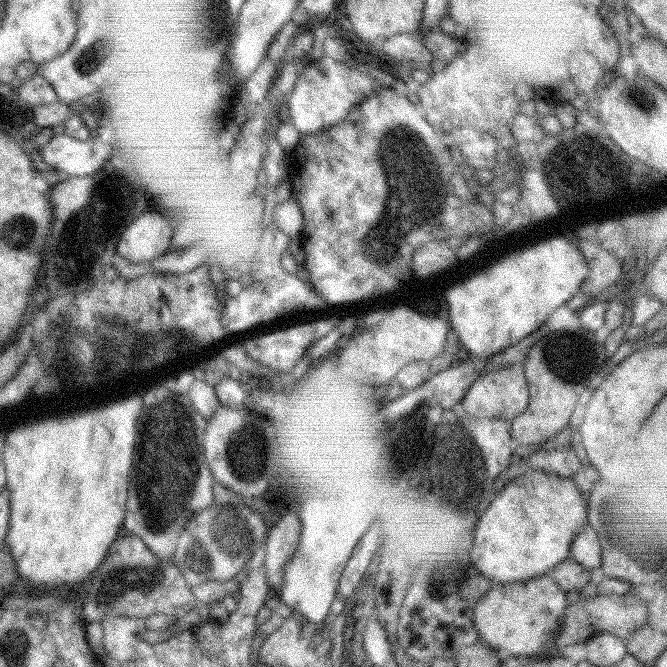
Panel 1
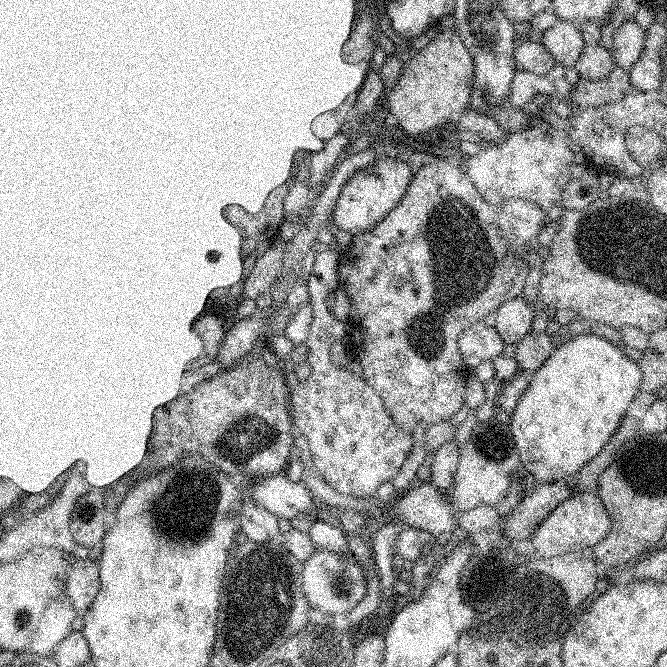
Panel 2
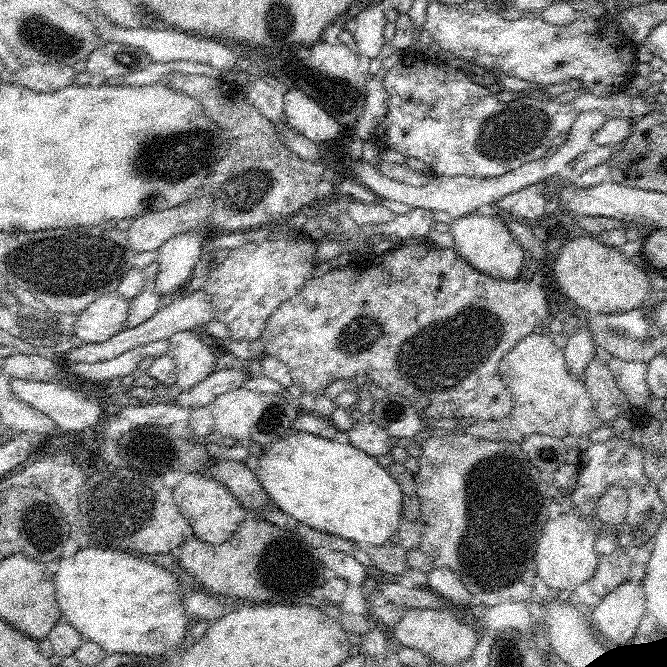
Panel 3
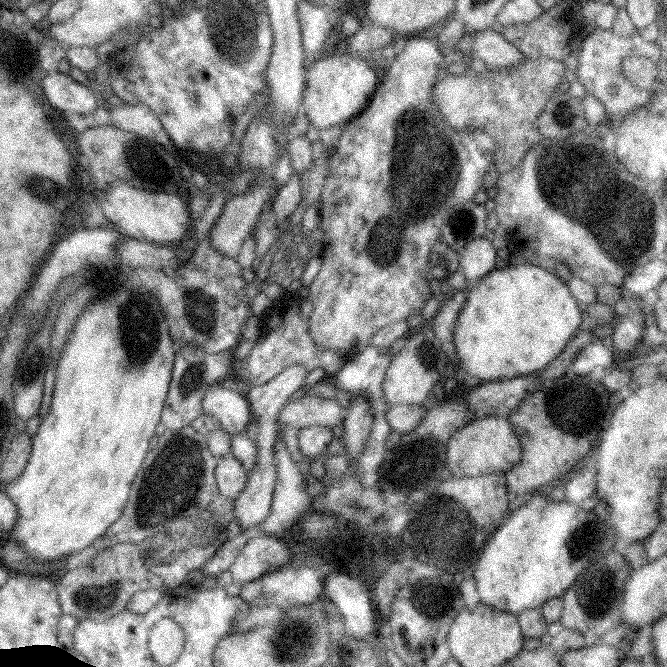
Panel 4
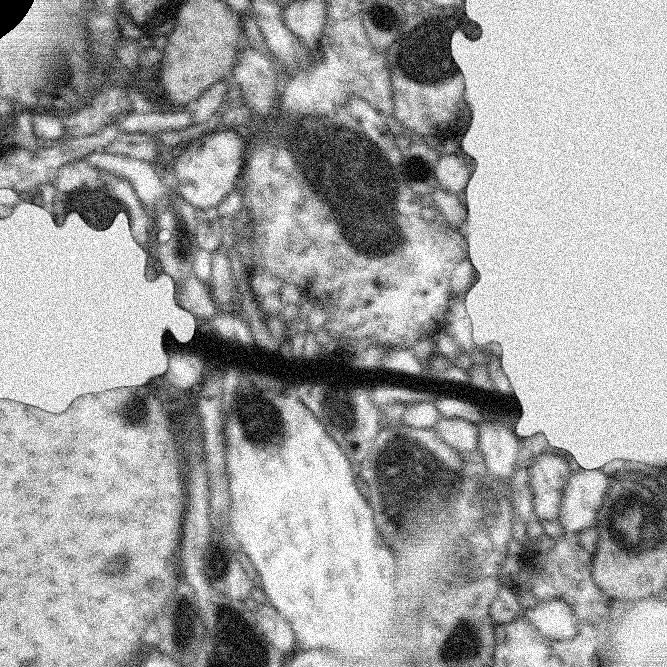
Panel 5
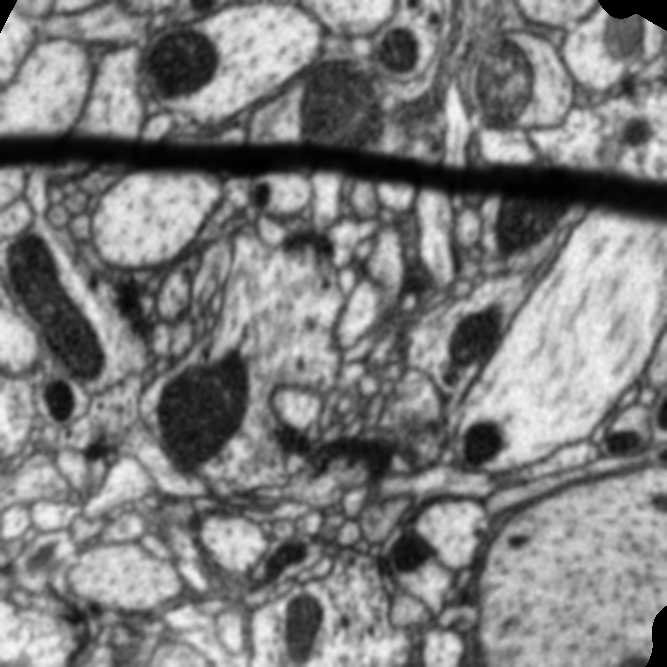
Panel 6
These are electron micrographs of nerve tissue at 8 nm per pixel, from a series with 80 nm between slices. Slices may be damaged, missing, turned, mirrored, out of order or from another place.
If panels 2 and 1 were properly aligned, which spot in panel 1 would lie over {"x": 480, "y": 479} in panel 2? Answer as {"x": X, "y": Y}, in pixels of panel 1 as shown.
{"x": 414, "y": 332}

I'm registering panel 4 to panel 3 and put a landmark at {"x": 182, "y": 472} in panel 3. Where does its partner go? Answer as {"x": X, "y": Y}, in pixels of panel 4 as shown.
{"x": 440, "y": 456}

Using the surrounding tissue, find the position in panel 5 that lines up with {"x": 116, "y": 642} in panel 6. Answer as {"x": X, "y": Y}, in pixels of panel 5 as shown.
{"x": 131, "y": 54}

